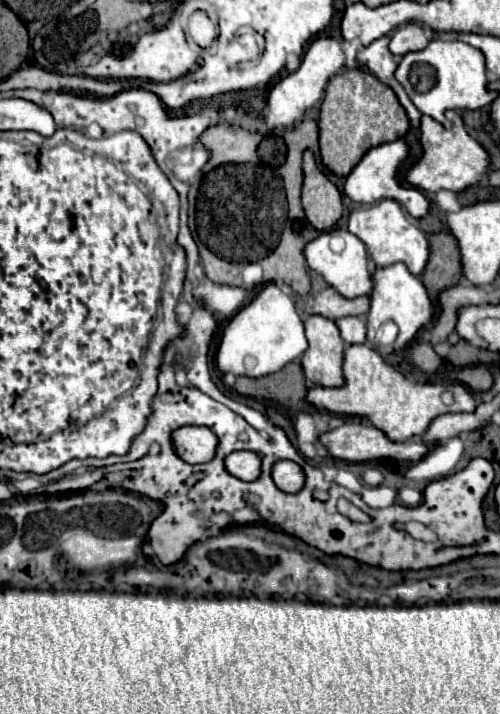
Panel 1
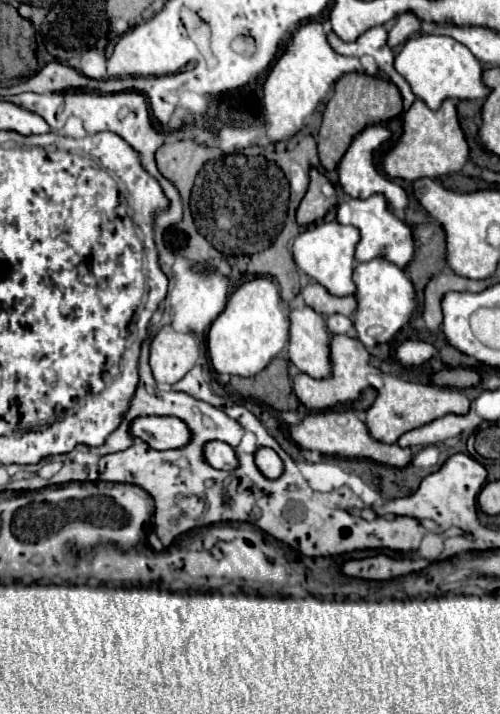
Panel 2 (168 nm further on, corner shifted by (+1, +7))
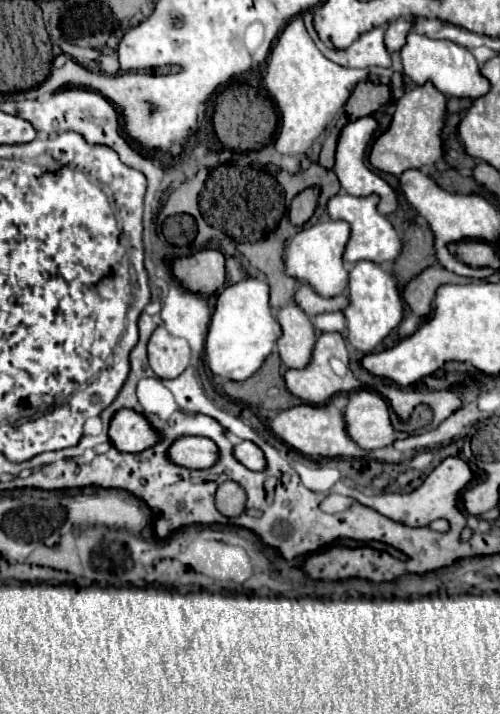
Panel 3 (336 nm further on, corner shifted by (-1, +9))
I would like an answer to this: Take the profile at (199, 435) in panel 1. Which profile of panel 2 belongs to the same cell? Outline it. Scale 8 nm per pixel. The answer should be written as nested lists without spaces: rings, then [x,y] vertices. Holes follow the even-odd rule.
[[[136,417],[128,431],[132,437],[142,439],[156,451],[178,449],[190,441],[186,423],[174,417]]]

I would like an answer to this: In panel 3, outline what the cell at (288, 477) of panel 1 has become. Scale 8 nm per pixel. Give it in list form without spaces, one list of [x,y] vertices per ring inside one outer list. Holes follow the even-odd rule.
[[[242,441],[240,445],[234,447],[234,455],[236,459],[246,465],[252,471],[264,471],[266,469],[266,461],[264,461],[264,453],[262,449],[252,443],[252,441]]]

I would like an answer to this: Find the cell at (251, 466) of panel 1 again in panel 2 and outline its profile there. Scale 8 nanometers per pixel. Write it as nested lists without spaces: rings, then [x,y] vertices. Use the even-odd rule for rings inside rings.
[[[208,441],[202,449],[204,453],[204,461],[214,467],[214,469],[224,469],[224,471],[232,471],[234,467],[238,467],[238,461],[234,459],[234,451],[230,445],[222,443],[222,441]]]

